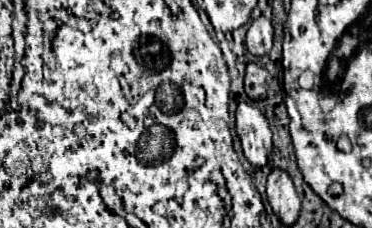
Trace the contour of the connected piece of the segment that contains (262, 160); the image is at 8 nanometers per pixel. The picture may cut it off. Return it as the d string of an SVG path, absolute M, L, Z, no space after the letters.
M239 103L235 119L237 119L237 135L241 139L245 159L257 167L267 165L267 157L273 149L271 143L273 133L265 115L253 105Z

